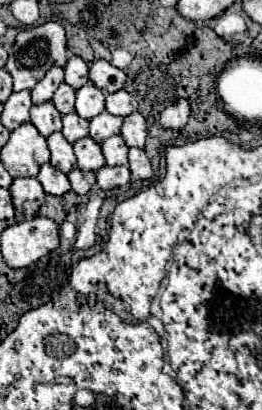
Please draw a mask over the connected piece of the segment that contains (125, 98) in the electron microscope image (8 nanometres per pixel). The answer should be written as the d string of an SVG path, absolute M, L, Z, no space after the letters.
M120 89L120 91L116 91L116 93L106 95L106 111L108 111L108 113L112 113L112 115L126 117L126 115L134 113L134 111L136 111L136 107L138 107L136 99L134 99L128 91L124 91L124 89Z

